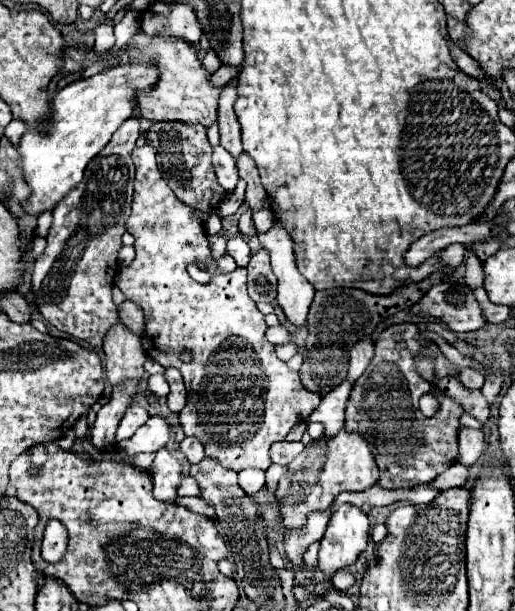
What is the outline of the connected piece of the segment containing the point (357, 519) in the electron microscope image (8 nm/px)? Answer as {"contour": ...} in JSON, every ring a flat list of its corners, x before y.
{"contour":[[351,504,337,508,321,540,319,568,325,574,333,574,343,566,353,564,367,546,369,530,369,518,361,508]]}

